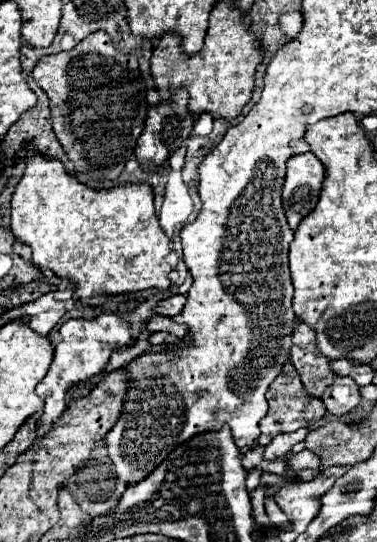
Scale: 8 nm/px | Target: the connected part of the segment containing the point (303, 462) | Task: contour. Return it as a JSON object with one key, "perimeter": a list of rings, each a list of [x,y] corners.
{"perimeter":[[[303,450],[303,452],[295,454],[295,456],[291,456],[291,468],[293,468],[295,476],[297,476],[301,470],[305,470],[305,468],[309,468],[309,470],[319,470],[319,458],[317,458],[313,452]]]}

